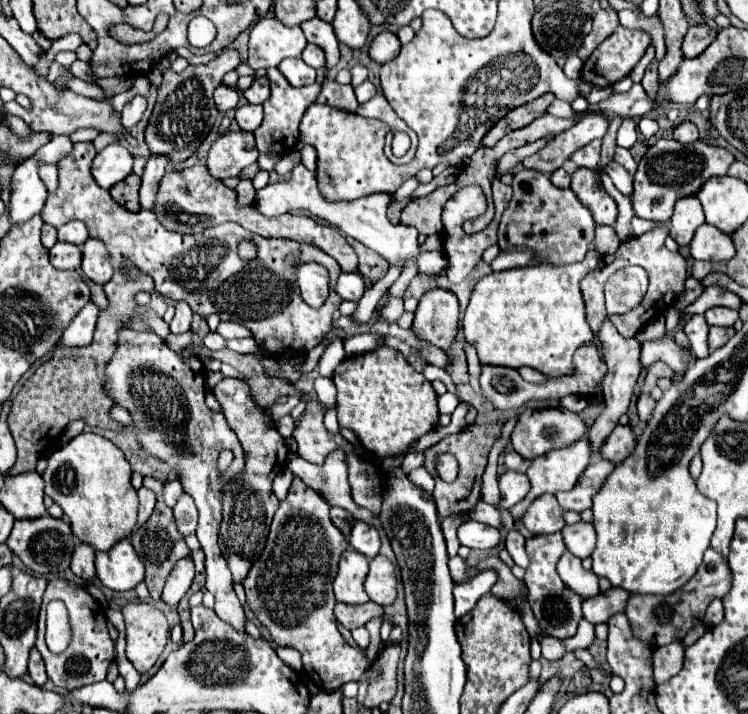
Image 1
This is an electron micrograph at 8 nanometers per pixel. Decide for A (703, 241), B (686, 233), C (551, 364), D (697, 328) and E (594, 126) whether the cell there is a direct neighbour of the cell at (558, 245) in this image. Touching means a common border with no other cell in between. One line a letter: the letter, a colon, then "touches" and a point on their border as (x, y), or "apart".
A: apart
B: apart
C: touches (568, 264)
D: apart
E: touches (535, 170)

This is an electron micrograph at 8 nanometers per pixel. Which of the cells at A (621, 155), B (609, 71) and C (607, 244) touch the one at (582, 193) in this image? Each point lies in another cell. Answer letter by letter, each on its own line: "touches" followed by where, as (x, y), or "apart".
A: apart
B: apart
C: touches (604, 225)

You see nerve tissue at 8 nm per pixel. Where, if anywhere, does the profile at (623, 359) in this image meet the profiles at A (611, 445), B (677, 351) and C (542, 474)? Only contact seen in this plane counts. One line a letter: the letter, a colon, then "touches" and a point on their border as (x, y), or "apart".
A: touches (605, 438)
B: touches (640, 355)
C: touches (589, 443)

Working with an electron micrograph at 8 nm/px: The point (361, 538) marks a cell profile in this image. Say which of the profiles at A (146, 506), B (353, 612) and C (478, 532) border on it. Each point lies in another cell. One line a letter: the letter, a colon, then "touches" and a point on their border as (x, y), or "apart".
A: apart
B: apart
C: apart

